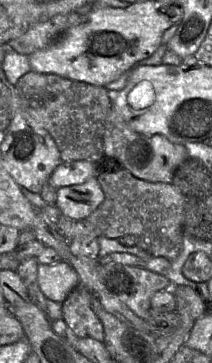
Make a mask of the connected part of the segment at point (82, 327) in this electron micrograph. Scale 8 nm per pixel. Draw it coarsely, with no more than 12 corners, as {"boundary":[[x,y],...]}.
{"boundary":[[79,284],[62,302],[80,338],[104,340],[92,294]]}

